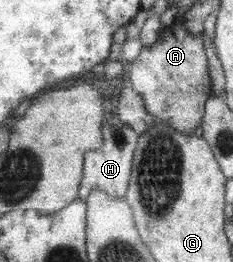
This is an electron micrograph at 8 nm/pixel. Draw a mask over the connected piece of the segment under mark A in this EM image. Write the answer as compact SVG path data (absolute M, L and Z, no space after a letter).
M180 21L170 26L170 30L172 36L165 27L157 44L144 46L139 57L132 62L129 73L131 86L144 97L148 111L158 120L166 121L186 134L195 133L205 120L207 102L212 96L206 40L203 34L190 31Z

